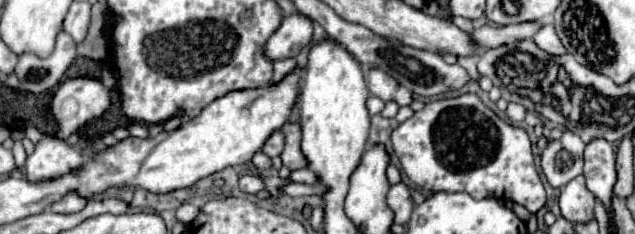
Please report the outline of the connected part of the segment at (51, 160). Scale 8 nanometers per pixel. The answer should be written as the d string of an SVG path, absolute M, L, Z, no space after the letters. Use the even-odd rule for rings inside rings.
M44 135L34 153L28 155L24 163L26 179L52 179L54 175L64 175L66 171L74 171L74 167L82 167L84 157L68 145L64 139L56 135Z

